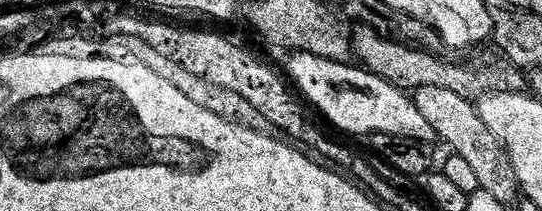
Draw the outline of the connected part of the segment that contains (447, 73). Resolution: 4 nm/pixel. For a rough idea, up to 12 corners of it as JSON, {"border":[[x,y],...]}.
{"border":[[365,25],[353,57],[370,73],[413,92],[439,86],[477,100],[523,89],[505,60],[491,70],[457,66],[401,46]]}

